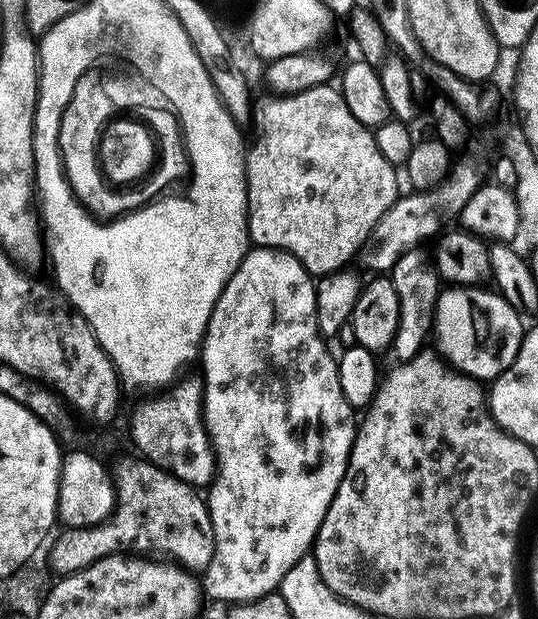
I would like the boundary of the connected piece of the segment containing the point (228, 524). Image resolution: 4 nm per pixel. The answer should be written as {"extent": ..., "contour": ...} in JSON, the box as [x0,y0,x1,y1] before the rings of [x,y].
{"extent":[202,247,358,603],"contour":[[[275,247],[249,248],[248,253],[242,259],[240,269],[238,271],[234,271],[234,275],[230,279],[230,283],[226,283],[226,287],[222,291],[222,295],[218,299],[218,303],[214,307],[214,311],[208,320],[208,329],[204,333],[204,340],[202,342],[202,359],[204,355],[204,373],[202,372],[202,416],[204,419],[204,427],[208,431],[208,439],[211,442],[212,451],[215,453],[216,458],[215,476],[212,478],[210,488],[206,493],[206,504],[208,506],[208,514],[212,517],[212,530],[214,531],[214,543],[216,546],[214,547],[212,561],[209,563],[203,577],[205,576],[204,585],[208,588],[209,595],[218,601],[228,601],[227,603],[256,601],[260,597],[265,597],[267,593],[279,590],[280,581],[286,575],[286,571],[290,571],[290,567],[294,567],[294,563],[298,563],[303,556],[308,555],[313,546],[315,546],[316,536],[322,527],[326,511],[330,507],[330,503],[334,499],[334,495],[338,491],[338,487],[346,479],[349,458],[352,456],[352,442],[356,439],[358,421],[357,418],[352,418],[352,416],[354,416],[352,404],[348,402],[346,395],[342,395],[342,387],[338,383],[338,367],[336,366],[337,358],[334,356],[334,353],[332,357],[331,351],[328,350],[329,342],[322,336],[318,323],[316,322],[316,281],[314,280],[313,274],[306,268],[305,262],[303,260],[300,262],[300,259],[301,258],[297,256],[297,254],[277,249]]]}

